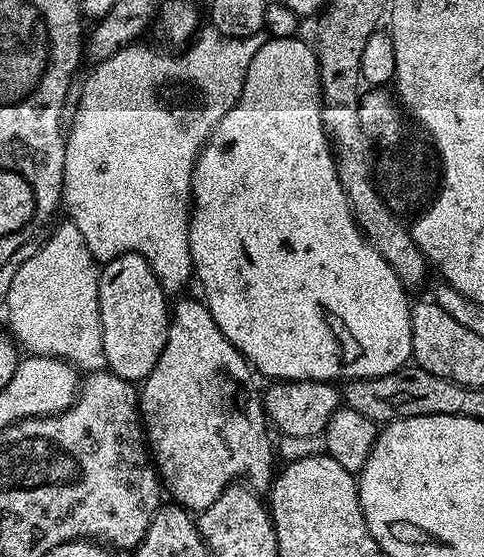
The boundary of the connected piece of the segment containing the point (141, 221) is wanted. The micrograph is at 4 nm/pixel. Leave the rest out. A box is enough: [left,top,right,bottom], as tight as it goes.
[61,27,267,295]

